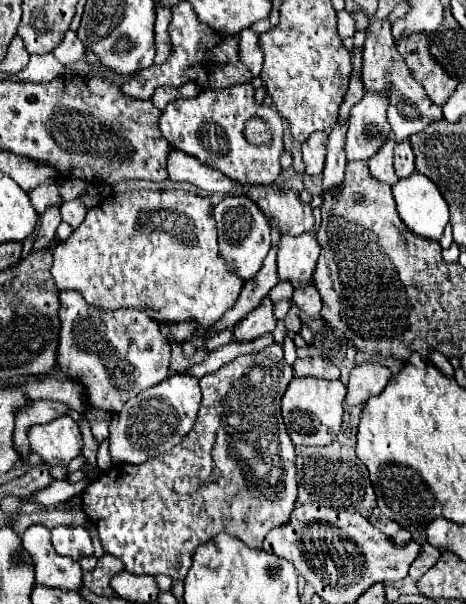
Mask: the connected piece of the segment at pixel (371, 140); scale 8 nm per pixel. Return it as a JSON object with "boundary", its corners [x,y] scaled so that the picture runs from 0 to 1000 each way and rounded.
{"boundary":[[[835,146],[818,152],[788,149],[753,179],[745,219],[745,265],[792,265],[830,228],[843,228],[830,202]]]}

